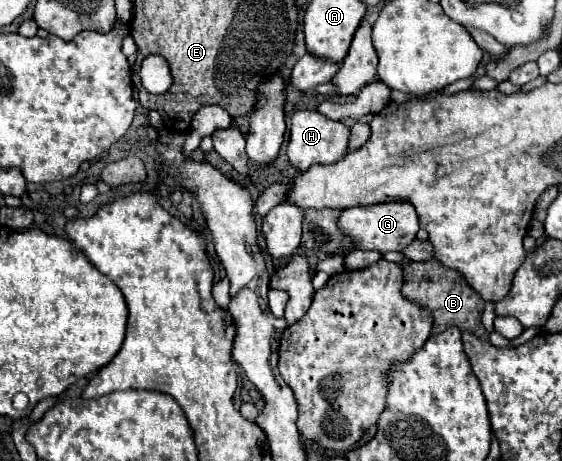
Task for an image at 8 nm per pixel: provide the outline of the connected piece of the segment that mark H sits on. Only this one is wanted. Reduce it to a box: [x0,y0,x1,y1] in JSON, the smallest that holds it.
[286,110,350,172]

